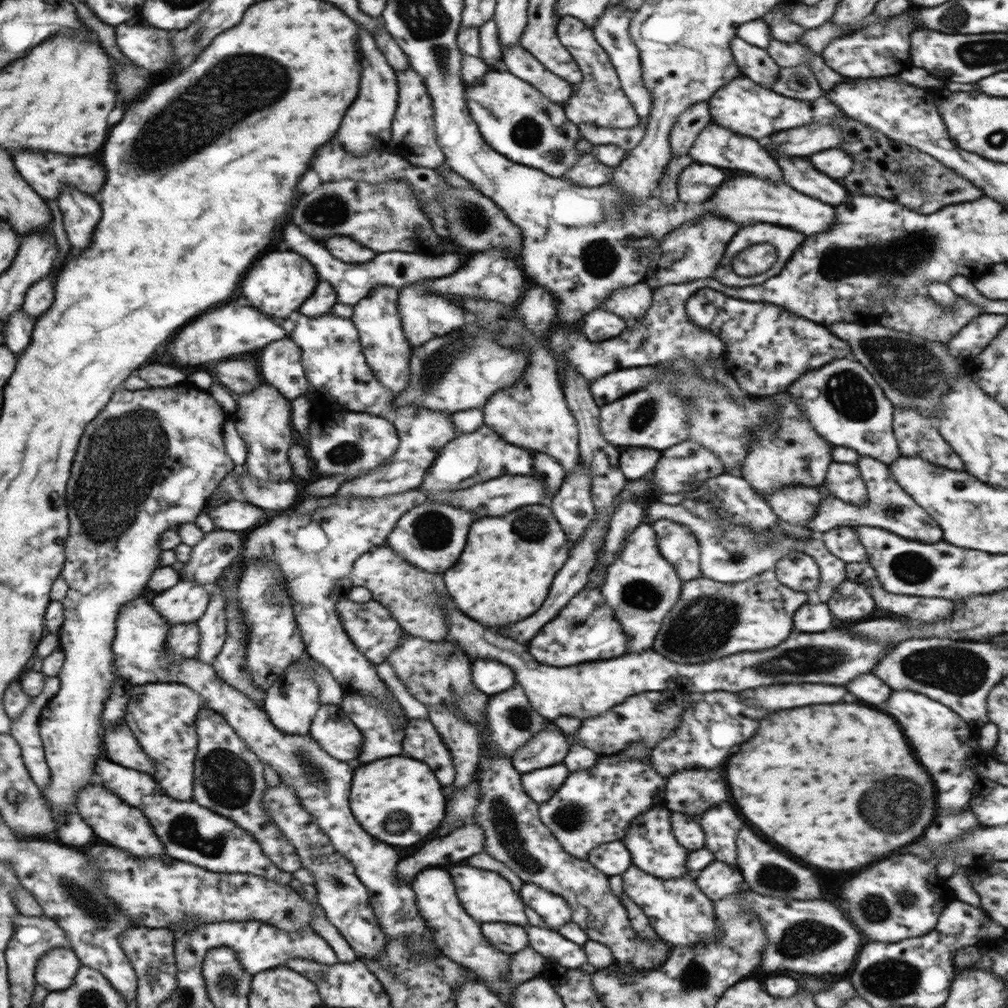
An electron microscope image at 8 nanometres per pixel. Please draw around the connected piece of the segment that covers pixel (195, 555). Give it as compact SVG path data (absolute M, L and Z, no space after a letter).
M222 529L205 533L202 540L196 546L192 546L190 560L178 572L180 580L190 579L200 585L212 586L222 574L222 570L239 561L242 533Z

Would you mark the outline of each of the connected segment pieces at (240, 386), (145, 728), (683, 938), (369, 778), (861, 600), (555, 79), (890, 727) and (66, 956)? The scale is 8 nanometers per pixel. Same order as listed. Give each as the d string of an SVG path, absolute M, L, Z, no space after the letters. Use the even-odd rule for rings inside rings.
M212 360L208 363L206 370L212 370L209 373L214 380L225 386L235 397L252 392L254 386L264 381L254 362L246 362L246 360L232 360L232 362L218 360L216 364L214 362Z
M163 680L158 683L148 683L145 685L133 685L131 690L131 700L128 701L126 717L124 723L133 730L135 738L139 740L141 747L148 757L154 760L157 767L157 774L152 775L159 782L159 786L164 789L164 793L173 799L190 801L192 799L194 787L194 760L198 749L198 734L196 730L196 720L200 710L206 707L204 698L191 687L184 683Z
M634 864L621 876L623 892L644 911L650 926L661 940L673 946L688 946L704 941L716 941L720 935L724 935L724 932L718 932L714 901L698 888L694 877L686 874L674 880L664 880L645 873Z
M392 756L392 758L380 758L376 762L368 762L354 770L350 808L360 826L368 834L380 838L386 844L412 846L440 826L446 812L446 798L434 772L424 762L404 756ZM406 802L412 802L412 808L406 806ZM388 820L390 824L394 824L394 820L398 822L404 820L404 822L398 824L400 826L398 830L394 826L390 826L388 830L386 828Z
M848 578L836 587L827 605L830 606L830 612L840 620L860 620L876 608L868 587Z
M520 44L512 48L504 46L503 61L510 74L535 86L552 102L564 104L570 99L574 84L546 70L546 67Z
M856 704L804 706L804 708L796 708L796 710L780 710L780 712L770 714L768 718L764 718L764 722L760 722L756 738L758 738L758 742L750 742L750 740L744 742L744 746L740 746L740 750L728 760L726 778L728 778L732 798L736 800L740 812L748 818L748 822L752 822L758 830L762 830L762 834L766 834L776 844L780 844L790 854L798 856L800 860L804 860L808 864L814 864L814 866L826 868L826 870L864 868L864 866L874 864L876 860L884 858L886 854L896 852L898 848L914 842L918 836L922 836L922 832L934 820L934 814L936 814L936 785L932 784L926 770L916 762L912 748L908 746L906 736L902 734L902 730L894 722L894 718L890 718L882 712L876 712L876 710L866 708L866 706L856 706Z
M70 948L48 950L34 970L34 982L50 992L70 989L82 966L80 958Z

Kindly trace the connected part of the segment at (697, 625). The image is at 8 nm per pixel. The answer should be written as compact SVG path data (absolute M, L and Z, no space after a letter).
M766 570L744 582L716 582L704 576L682 584L682 592L674 608L666 614L662 626L653 640L652 649L678 663L708 662L746 650L764 650L778 646L794 629L793 618L796 610L812 599L806 592L796 592L784 586L775 571Z

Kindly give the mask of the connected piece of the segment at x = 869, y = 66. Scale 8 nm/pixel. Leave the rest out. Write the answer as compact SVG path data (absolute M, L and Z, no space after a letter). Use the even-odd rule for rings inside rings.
M911 7L912 12L902 14L892 18L890 22L880 22L880 24L872 24L866 26L862 30L857 30L849 35L840 36L832 39L821 56L824 62L832 68L832 70L846 76L847 78L880 78L880 76L896 76L896 72L904 70L904 62L908 60L908 52L910 50L910 32L919 30L919 23L916 21L916 9ZM886 26L886 30L884 30Z

